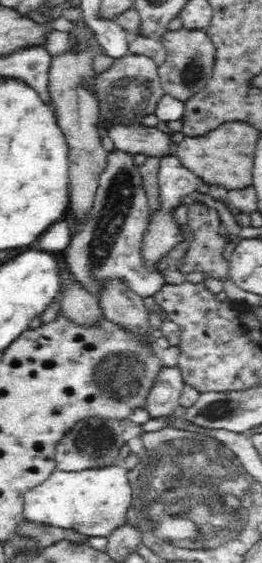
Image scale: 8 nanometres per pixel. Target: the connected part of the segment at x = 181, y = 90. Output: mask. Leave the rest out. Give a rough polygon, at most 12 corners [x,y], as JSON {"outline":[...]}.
{"outline":[[206,29],[168,30],[159,66],[164,93],[184,102],[212,79]]}

